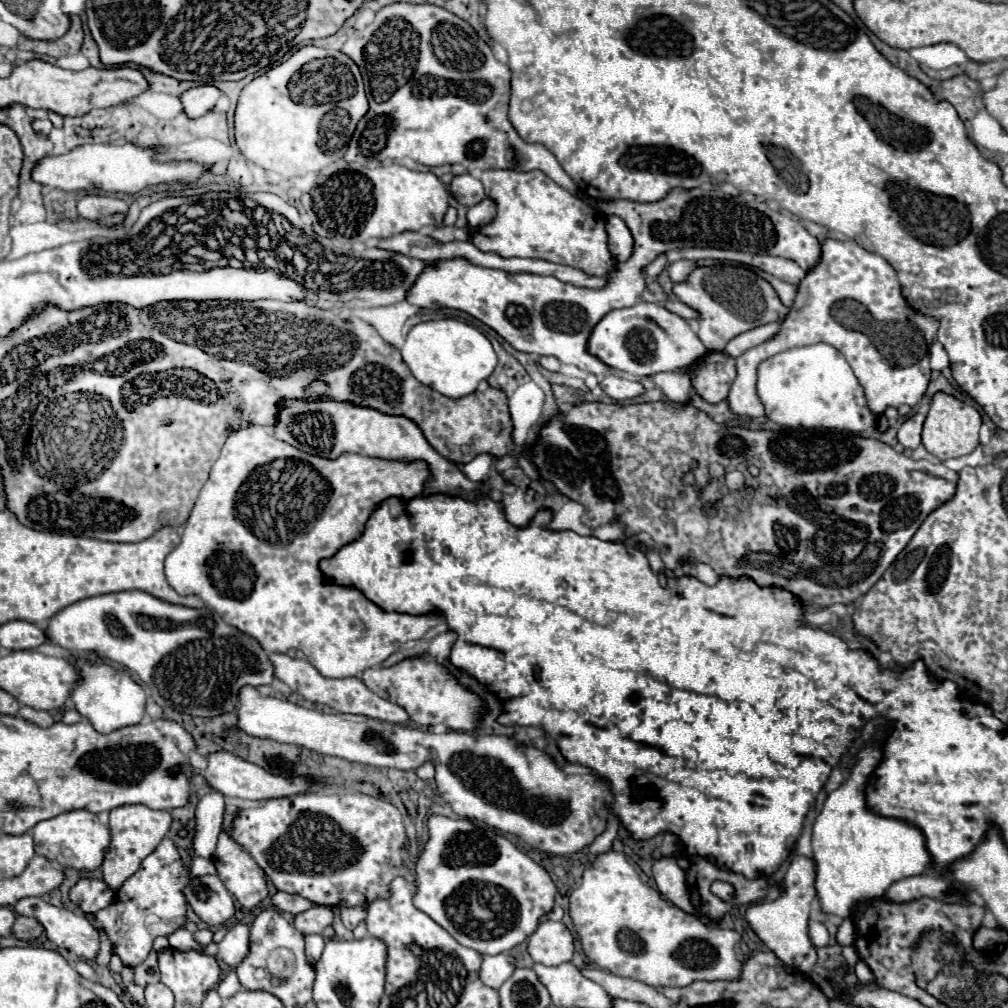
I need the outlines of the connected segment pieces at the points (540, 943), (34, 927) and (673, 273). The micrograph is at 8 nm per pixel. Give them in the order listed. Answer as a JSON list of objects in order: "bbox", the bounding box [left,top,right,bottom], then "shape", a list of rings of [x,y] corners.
[{"bbox":[528,921,574,965],"shape":[[[542,921],[536,933],[528,937],[528,953],[536,963],[560,965],[574,957],[574,935],[564,923]]]},{"bbox":[12,917,44,941],"shape":[[[18,917],[12,931],[18,939],[32,941],[44,933],[44,927],[40,927],[40,923],[36,923],[36,919],[32,919],[32,917]]]},{"bbox":[668,259,696,283],"shape":[[[682,259],[682,261],[676,261],[668,267],[668,275],[674,283],[682,283],[684,279],[688,279],[688,275],[696,269],[696,263],[694,261],[688,261],[688,259]]]}]

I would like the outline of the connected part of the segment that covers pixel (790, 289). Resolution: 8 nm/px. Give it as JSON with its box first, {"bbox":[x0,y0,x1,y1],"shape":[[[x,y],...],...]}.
{"bbox":[756,269,796,307],"shape":[[[756,269],[756,273],[758,273],[760,277],[764,277],[764,279],[776,289],[780,301],[782,301],[786,307],[792,305],[792,301],[794,301],[794,297],[796,297],[796,287],[794,287],[794,285],[790,285],[790,283],[786,283],[786,281],[780,281],[780,279],[776,279],[776,277],[760,271],[760,269]]]}

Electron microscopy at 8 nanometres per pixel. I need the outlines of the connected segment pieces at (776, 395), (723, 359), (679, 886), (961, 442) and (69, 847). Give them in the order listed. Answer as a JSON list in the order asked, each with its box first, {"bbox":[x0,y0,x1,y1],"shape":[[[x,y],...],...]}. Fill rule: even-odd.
[{"bbox":[758,343,876,433],"shape":[[[816,343],[808,347],[788,349],[784,353],[778,353],[758,367],[758,397],[762,399],[766,407],[766,417],[774,423],[780,423],[784,427],[804,427],[804,429],[838,429],[838,431],[852,431],[862,433],[868,431],[876,423],[876,415],[870,411],[866,403],[866,395],[862,385],[858,383],[852,367],[844,359],[844,355],[826,343]]]},{"bbox":[690,351,736,403],"shape":[[[710,351],[696,361],[690,379],[694,391],[706,403],[720,403],[728,397],[732,379],[736,379],[736,359],[722,351]]]},{"bbox":[652,857,696,913],"shape":[[[662,857],[662,859],[654,861],[652,875],[654,875],[654,881],[658,885],[658,891],[668,901],[672,901],[682,911],[696,913],[696,909],[690,903],[690,895],[688,895],[686,873],[678,867],[678,863],[676,863],[674,857]]]},{"bbox":[922,393,982,461],"shape":[[[936,393],[932,397],[930,411],[928,411],[928,417],[926,417],[926,423],[924,423],[922,443],[924,443],[926,451],[932,453],[934,457],[938,457],[940,461],[950,459],[950,457],[970,455],[980,443],[980,435],[978,435],[980,425],[982,425],[982,417],[974,407],[958,401],[952,395]]]},{"bbox":[32,809,112,873],"shape":[[[84,809],[62,813],[48,821],[40,821],[32,829],[32,835],[34,835],[34,849],[38,855],[56,861],[64,869],[76,869],[80,873],[100,869],[104,863],[104,851],[112,841],[108,825],[100,823],[96,813],[90,813]]]}]

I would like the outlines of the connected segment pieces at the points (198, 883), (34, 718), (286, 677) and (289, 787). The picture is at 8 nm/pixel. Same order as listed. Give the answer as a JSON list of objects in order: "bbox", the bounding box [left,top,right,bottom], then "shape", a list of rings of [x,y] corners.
[{"bbox":[182,875,234,927],"shape":[[[214,875],[192,877],[182,893],[194,913],[210,927],[224,925],[234,915],[234,899]]]},{"bbox":[18,705,54,727],"shape":[[[26,705],[18,711],[18,715],[22,719],[38,725],[38,727],[50,727],[54,723],[54,719],[52,719],[52,715],[48,711],[38,711],[38,709],[32,709],[32,707],[26,707]]]},{"bbox":[270,653,412,725],"shape":[[[272,653],[270,659],[274,663],[274,675],[276,675],[276,679],[280,679],[282,683],[286,683],[292,691],[296,691],[298,695],[302,695],[304,699],[308,699],[312,703],[324,703],[324,705],[330,705],[332,709],[340,711],[340,713],[366,715],[366,717],[374,717],[374,719],[388,721],[388,723],[400,723],[400,725],[410,725],[412,723],[410,715],[400,705],[394,705],[394,703],[382,699],[380,695],[376,695],[374,691],[370,691],[358,677],[344,677],[344,679],[322,677],[316,671],[316,667],[312,667],[310,661],[292,659],[286,653]]]},{"bbox":[194,751,312,801],"shape":[[[228,751],[212,753],[208,757],[208,769],[206,771],[194,769],[194,773],[202,775],[224,797],[240,797],[240,799],[248,799],[248,801],[290,797],[290,795],[298,795],[298,793],[308,793],[308,789],[312,789],[312,779],[304,779],[304,775],[292,775],[292,777],[274,775],[274,773],[270,773],[270,771],[250,763],[250,761],[244,761],[244,759],[240,759]]]}]

